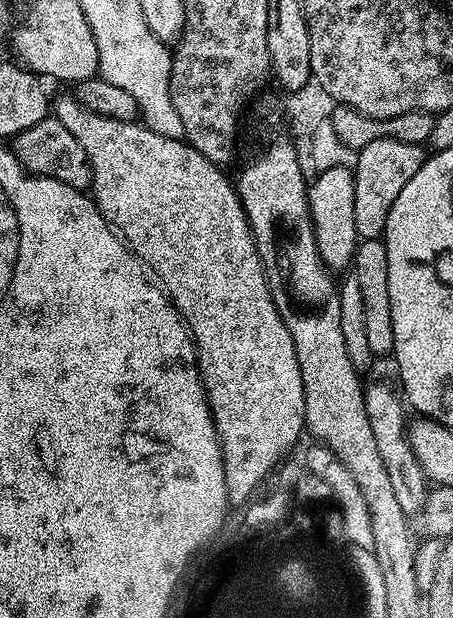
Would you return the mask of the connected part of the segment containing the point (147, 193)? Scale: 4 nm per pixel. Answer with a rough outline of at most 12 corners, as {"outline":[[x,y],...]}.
{"outline":[[52,114],[197,347],[230,504],[305,425],[236,186],[190,143]]}

